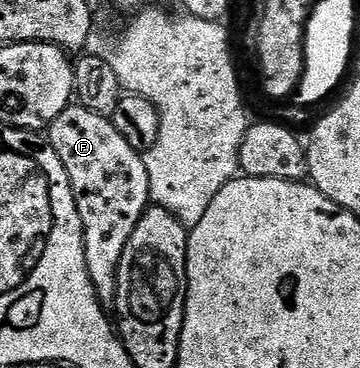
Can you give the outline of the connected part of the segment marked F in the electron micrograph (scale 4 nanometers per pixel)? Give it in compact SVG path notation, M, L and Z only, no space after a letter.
M78 102L72 103L46 129L46 139L53 146L57 158L61 158L61 166L65 166L65 174L69 174L69 182L73 190L73 198L77 202L77 214L81 214L83 241L85 242L85 266L89 270L89 278L93 282L93 290L98 294L104 309L111 310L115 306L117 294L117 274L121 254L125 254L125 242L133 230L137 230L137 222L141 222L143 213L151 204L149 190L149 174L141 153L133 150L111 119L101 114L93 114L93 110L85 110Z

